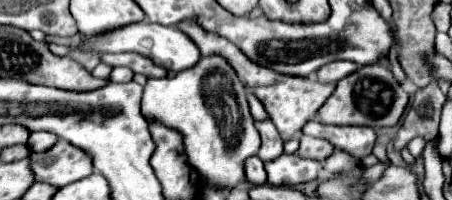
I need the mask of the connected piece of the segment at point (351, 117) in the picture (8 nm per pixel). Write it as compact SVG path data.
M372 63L356 69L348 77L338 81L336 91L318 109L318 121L326 125L368 125L368 127L392 127L404 113L408 93L396 83L392 71L386 65Z

